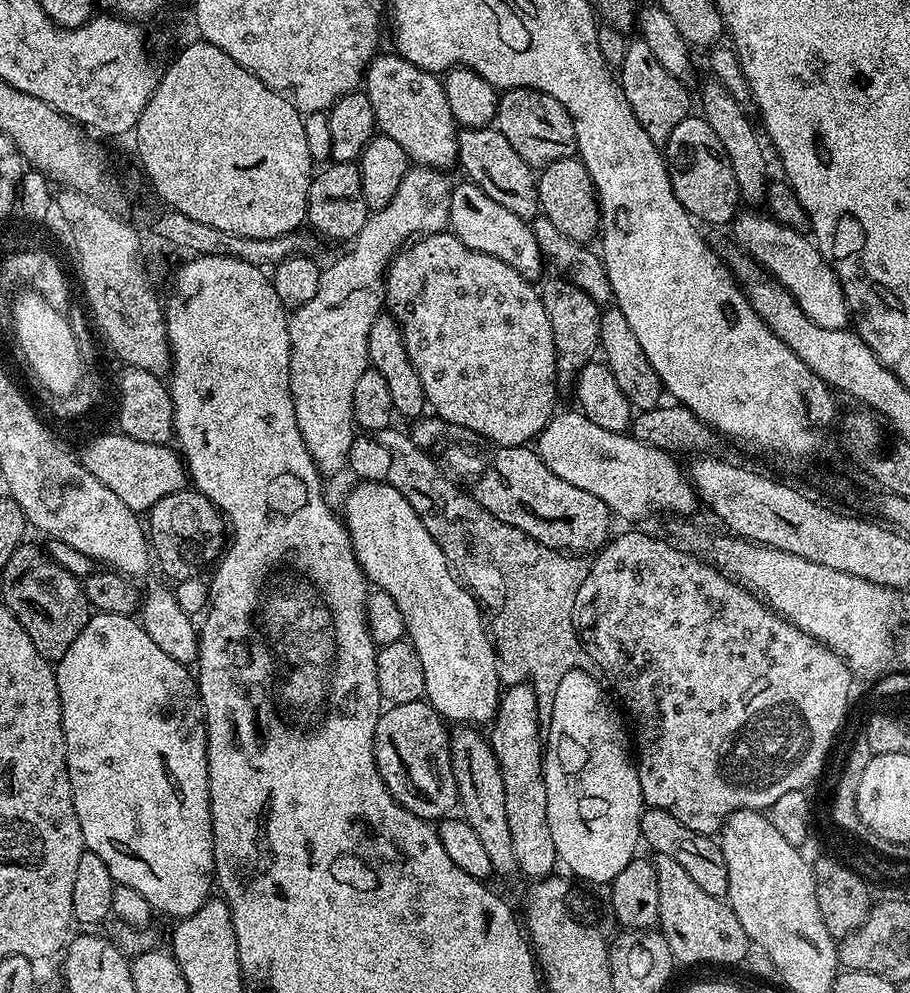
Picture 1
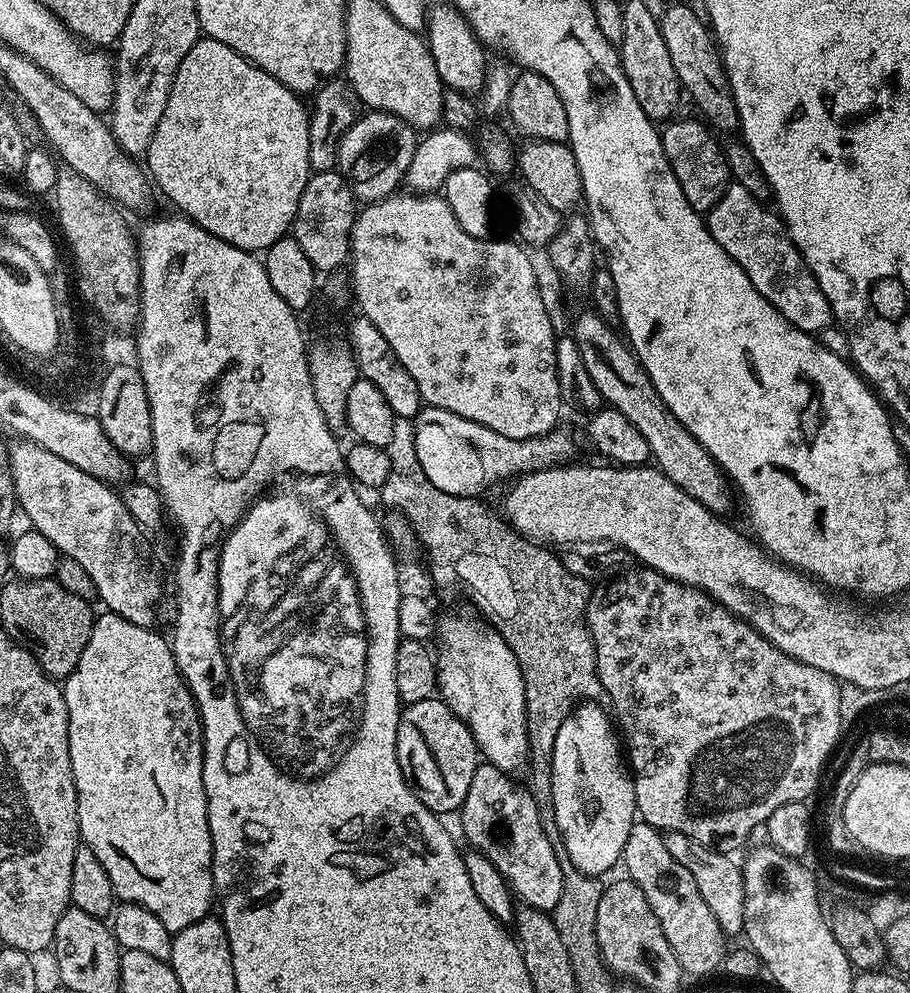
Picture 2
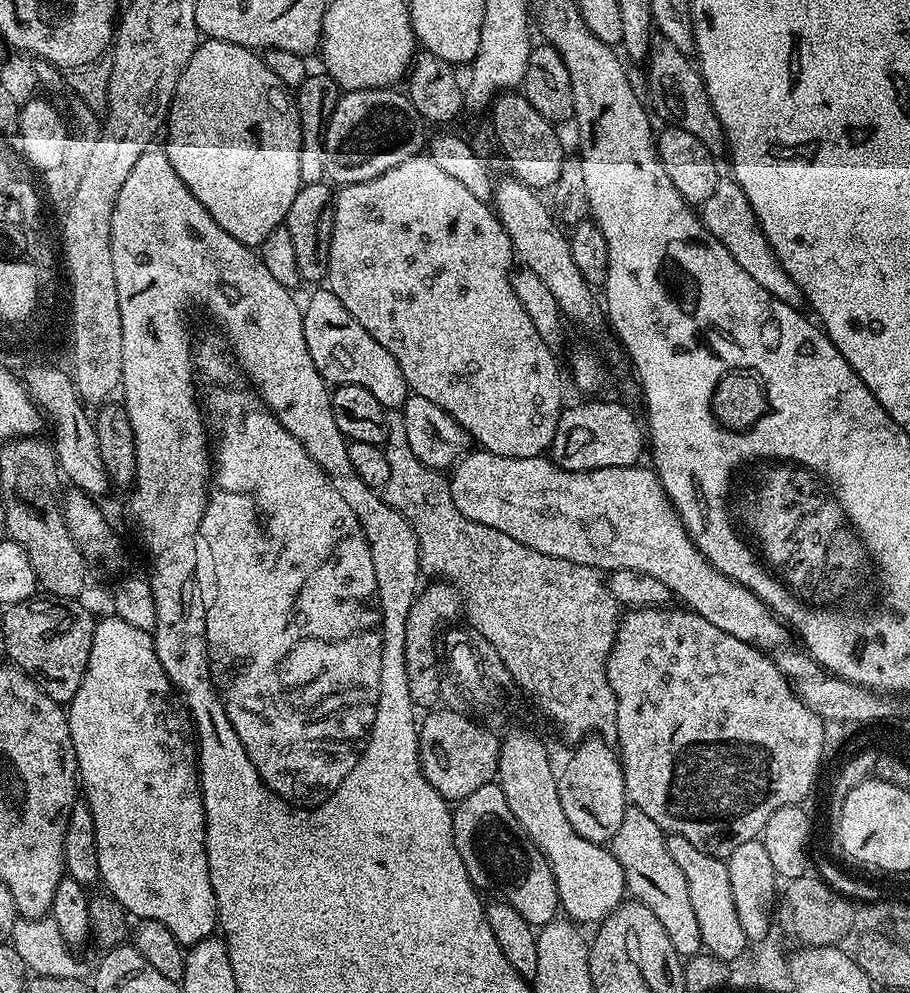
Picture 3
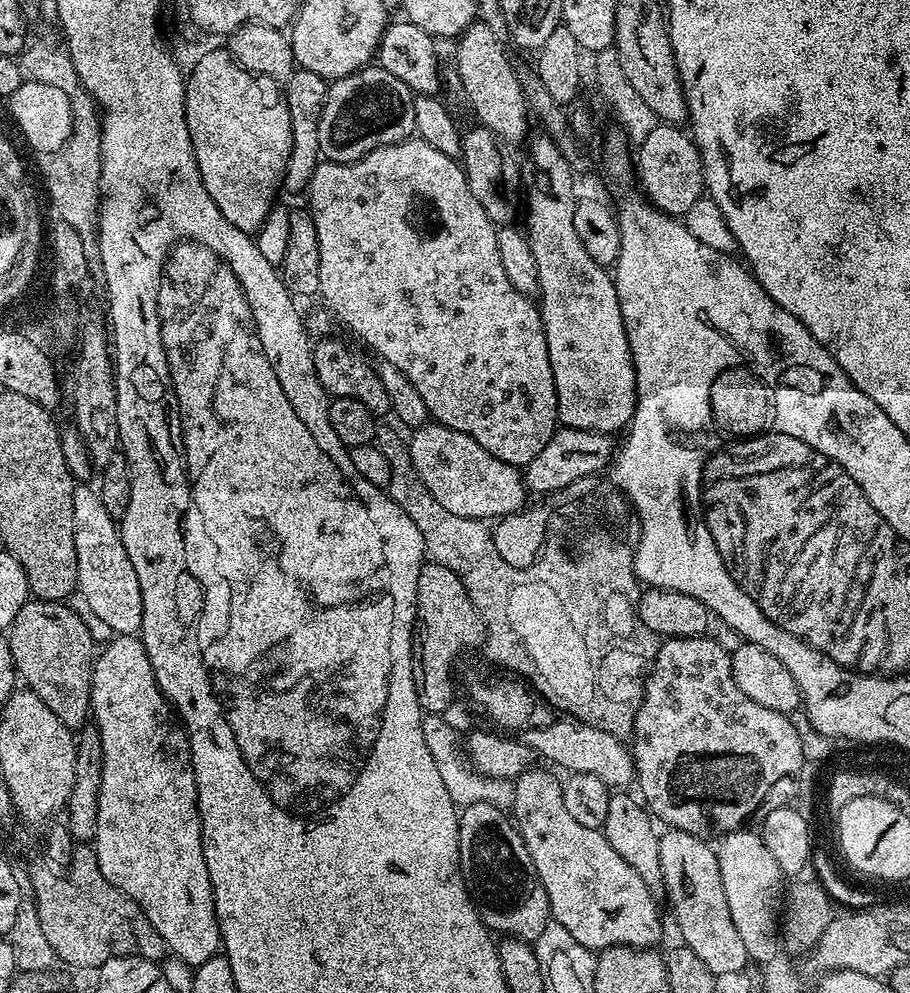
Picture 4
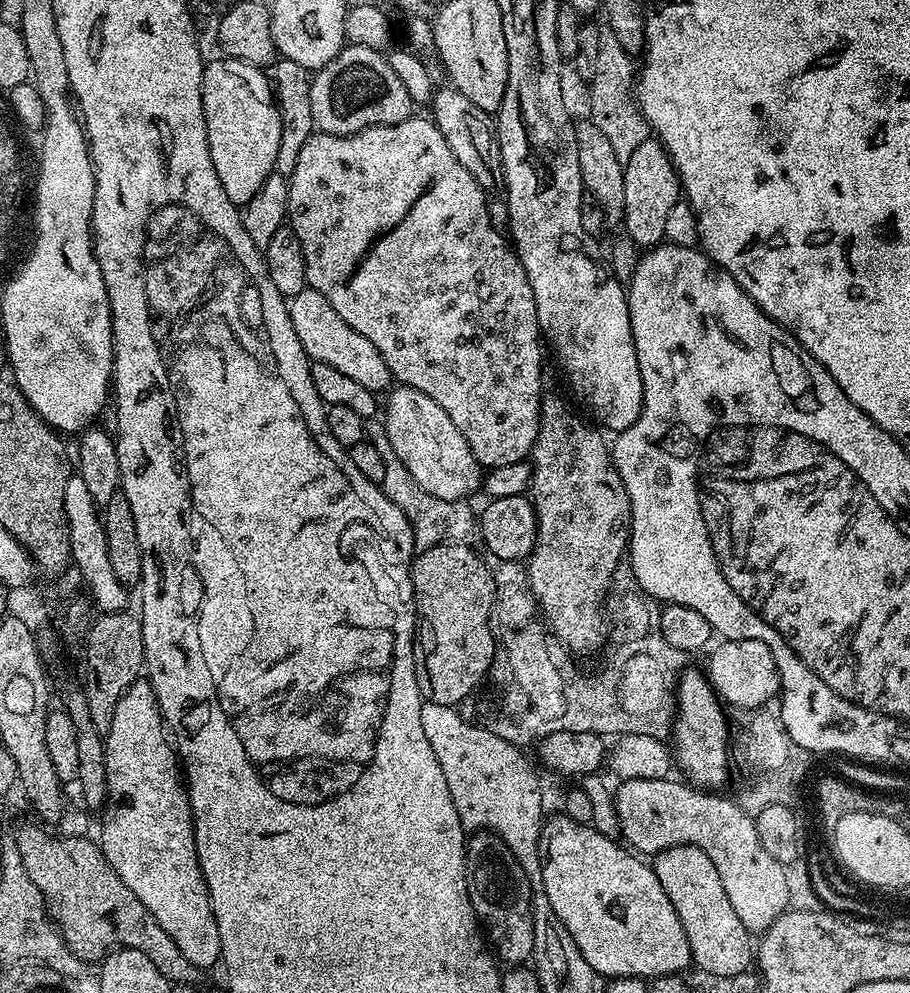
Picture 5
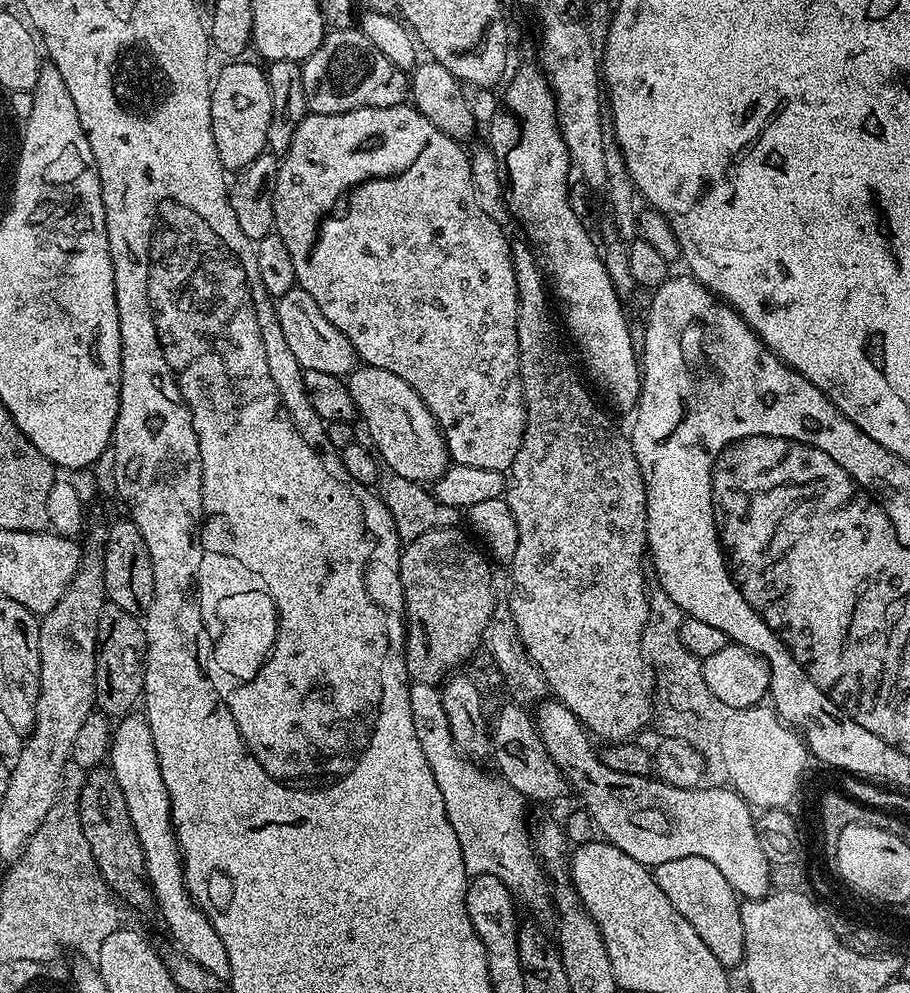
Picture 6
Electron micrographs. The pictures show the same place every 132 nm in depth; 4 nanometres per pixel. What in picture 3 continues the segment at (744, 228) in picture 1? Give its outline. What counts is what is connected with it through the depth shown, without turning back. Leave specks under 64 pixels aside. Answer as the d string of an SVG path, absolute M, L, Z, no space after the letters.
M721 178L714 186L714 194L706 198L698 215L710 230L710 234L714 234L714 238L718 238L718 242L722 242L726 250L730 250L734 262L738 262L738 266L742 266L742 270L746 270L746 274L750 274L750 278L754 278L754 282L762 286L762 290L771 294L774 300L781 300L793 306L801 303L799 286L794 282L794 278L790 278L790 274L786 274L786 270L782 270L782 262L778 262L770 242L756 223L756 215L746 194L742 194L742 188L735 180Z

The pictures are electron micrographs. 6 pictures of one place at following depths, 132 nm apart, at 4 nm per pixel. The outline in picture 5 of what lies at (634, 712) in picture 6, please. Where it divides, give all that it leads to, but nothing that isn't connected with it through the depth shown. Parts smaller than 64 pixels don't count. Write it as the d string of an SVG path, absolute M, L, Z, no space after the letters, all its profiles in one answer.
M545 395L541 399L538 438L530 457L530 499L536 511L537 536L536 544L526 559L526 579L539 615L546 618L551 635L553 632L558 639L565 640L580 652L596 652L605 647L610 632L604 607L616 567L622 563L628 551L632 511L626 486L622 486L622 478L618 478L618 470L612 464L609 445L606 440L604 444L599 436L601 433L587 419L584 420L579 420L560 396Z

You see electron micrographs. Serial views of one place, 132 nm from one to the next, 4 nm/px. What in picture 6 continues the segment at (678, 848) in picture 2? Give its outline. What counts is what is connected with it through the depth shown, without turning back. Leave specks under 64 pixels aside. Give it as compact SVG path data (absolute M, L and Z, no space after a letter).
M691 856L690 858L674 858L670 862L655 865L654 875L662 894L670 898L670 906L694 926L694 934L710 946L710 954L722 962L729 970L739 969L744 962L744 927L740 917L741 901L735 890L726 882L722 870L714 866L714 862L706 862L706 858Z

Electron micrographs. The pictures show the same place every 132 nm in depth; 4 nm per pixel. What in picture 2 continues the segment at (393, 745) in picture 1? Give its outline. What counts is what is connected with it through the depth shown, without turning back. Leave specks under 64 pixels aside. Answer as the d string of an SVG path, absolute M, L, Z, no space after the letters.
M433 698L414 702L401 711L398 722L398 766L408 783L418 794L418 798L431 812L437 814L455 813L464 805L466 790L470 790L470 778L474 778L474 770L481 760L482 757L476 750L476 743L470 730L449 710L443 700Z

